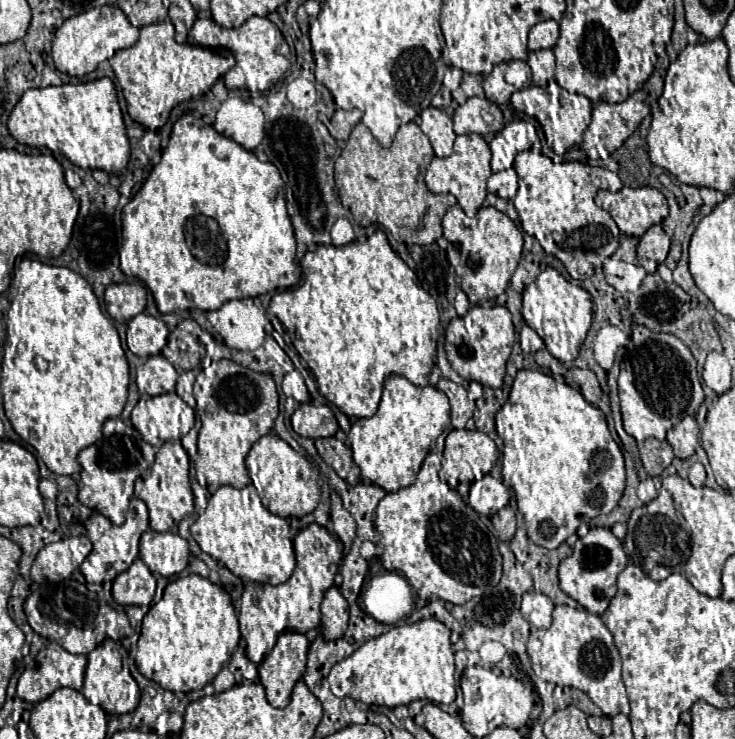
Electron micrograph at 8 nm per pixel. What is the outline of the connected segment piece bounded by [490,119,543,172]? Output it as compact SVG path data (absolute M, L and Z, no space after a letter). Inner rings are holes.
M520 119L506 124L490 142L492 150L492 170L500 172L514 164L514 158L522 150L542 153L542 145L537 129L531 121Z

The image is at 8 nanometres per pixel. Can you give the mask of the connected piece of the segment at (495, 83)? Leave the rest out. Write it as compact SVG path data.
M500 62L492 68L492 72L484 78L484 92L486 98L494 104L506 104L510 100L510 94L514 92L514 86L506 84L504 70L508 68L508 62Z

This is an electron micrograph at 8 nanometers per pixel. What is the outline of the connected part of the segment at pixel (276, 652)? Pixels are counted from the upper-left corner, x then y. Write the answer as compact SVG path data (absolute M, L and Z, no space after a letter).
M284 632L272 652L258 666L258 676L266 688L266 698L274 708L286 708L294 684L306 672L306 652L310 642L304 634Z

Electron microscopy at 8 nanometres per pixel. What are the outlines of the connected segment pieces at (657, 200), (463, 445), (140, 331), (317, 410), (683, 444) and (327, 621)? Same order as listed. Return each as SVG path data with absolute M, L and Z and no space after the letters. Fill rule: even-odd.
M622 188L618 192L600 190L594 202L604 208L628 236L642 236L650 226L668 216L666 198L656 188Z
M452 430L446 438L440 480L450 484L452 488L456 488L460 482L474 482L486 476L496 464L496 460L498 460L498 448L486 434L478 430Z
M138 314L128 322L128 348L136 356L160 354L168 338L168 328L162 320L150 314Z
M300 404L292 414L292 428L296 434L304 438L326 438L334 436L338 430L338 422L332 414L332 410L326 404Z
M686 416L684 420L680 420L676 426L672 426L668 430L666 440L670 442L670 446L674 448L676 458L690 458L698 446L698 424L694 416Z
M330 586L322 600L322 632L328 640L344 636L348 626L348 602L338 586Z

